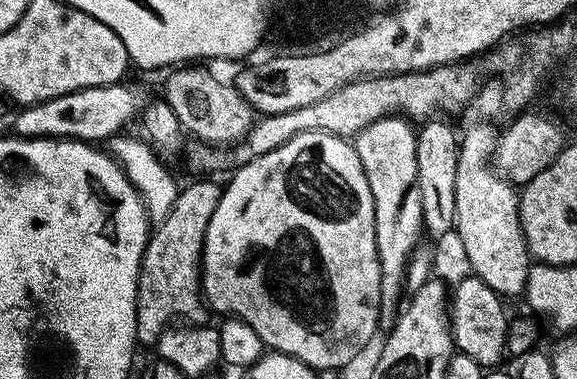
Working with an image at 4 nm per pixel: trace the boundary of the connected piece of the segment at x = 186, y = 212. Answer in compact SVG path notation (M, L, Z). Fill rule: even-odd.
M209 180L193 181L197 182L180 187L174 206L163 221L156 223L141 257L135 320L137 341L142 347L152 347L174 320L185 324L201 324L206 321L207 307L201 292L201 253L207 224L211 224L211 215L215 213L215 204L219 204L221 199L222 187L213 182L205 182Z

